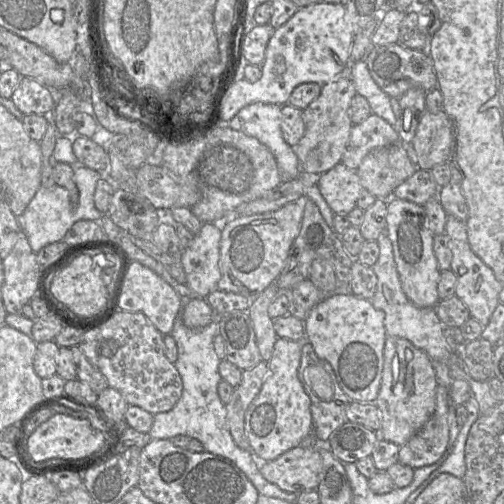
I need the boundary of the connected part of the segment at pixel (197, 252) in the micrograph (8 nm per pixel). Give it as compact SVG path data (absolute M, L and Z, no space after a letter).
M203 223L192 243L178 256L187 278L186 285L199 298L215 289L220 272L220 223Z

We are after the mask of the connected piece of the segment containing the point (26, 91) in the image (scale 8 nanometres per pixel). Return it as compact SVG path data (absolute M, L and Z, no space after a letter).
M21 77L10 97L24 114L49 115L57 102L57 94L29 77Z

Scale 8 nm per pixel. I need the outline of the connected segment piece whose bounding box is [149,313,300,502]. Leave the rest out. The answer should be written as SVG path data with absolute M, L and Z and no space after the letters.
M181 313L179 314L177 319L175 320L175 323L174 323L174 326L173 326L173 329L172 329L170 335L173 337L173 339L175 340L176 345L177 345L178 357L177 357L176 362L174 363L174 365L175 365L176 369L178 370L179 374L181 376L181 379L182 379L182 384L183 384L182 395L181 395L180 399L178 400L178 402L176 403L176 405L171 410L169 410L167 412L157 413L157 414L154 415L153 424L152 424L152 427L149 431L149 435L150 435L151 439L170 439L170 438L173 438L173 437L178 436L178 435L186 435L190 438L197 439L202 443L206 452L210 452L210 453L213 453L215 455L219 455L219 456L222 456L222 457L225 457L225 458L231 460L248 477L248 479L253 483L253 485L256 487L259 494L269 496L269 497L278 498L278 499L282 499L282 500L286 500L286 501L289 501L289 502L296 502L300 493L286 492L286 491L280 489L275 484L270 483L269 481L267 481L262 476L262 474L260 472L259 462L268 462L268 461L258 461L251 450L244 450L244 449L240 448L235 443L235 441L234 441L234 439L233 439L231 433L230 433L229 426L228 426L228 421L227 421L227 410L226 410L226 407L225 407L226 404L224 404L221 401L221 399L218 395L218 384L222 380L221 376L219 374L219 363L220 363L221 360L217 357L217 355L215 353L215 350L214 350L214 338L218 334L219 334L219 318L215 318L208 326L206 326L203 329L191 330L184 325L184 323L182 321L182 318L181 318Z

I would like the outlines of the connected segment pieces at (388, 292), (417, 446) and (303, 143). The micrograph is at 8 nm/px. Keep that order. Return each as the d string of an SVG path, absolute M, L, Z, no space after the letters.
M387 231L380 233L377 243L379 245L379 257L372 270L377 276L377 286L371 303L374 308L385 313L384 326L387 336L396 336L410 341L415 347L424 351L432 361L448 361L452 351L444 338L444 325L437 316L434 307L419 308L415 306L405 295L393 254L393 245Z
M438 385L435 411L424 427L400 446L398 462L418 469L436 463L449 442L449 387Z
M349 77L334 79L322 85L320 95L303 110L305 133L293 147L300 163L300 174L321 175L341 162L353 126L350 106L356 94Z

